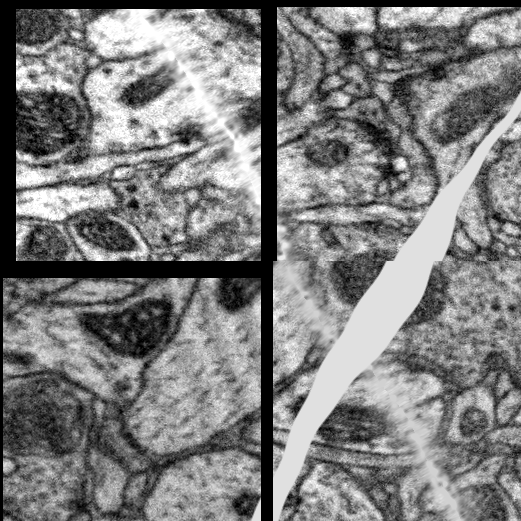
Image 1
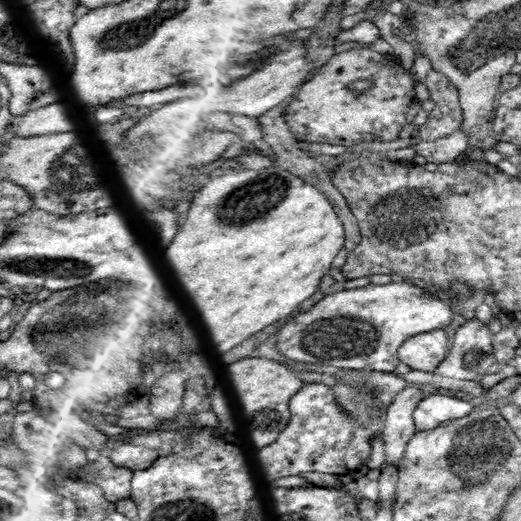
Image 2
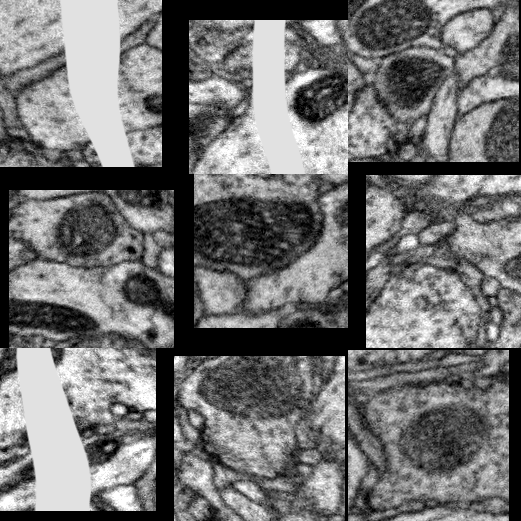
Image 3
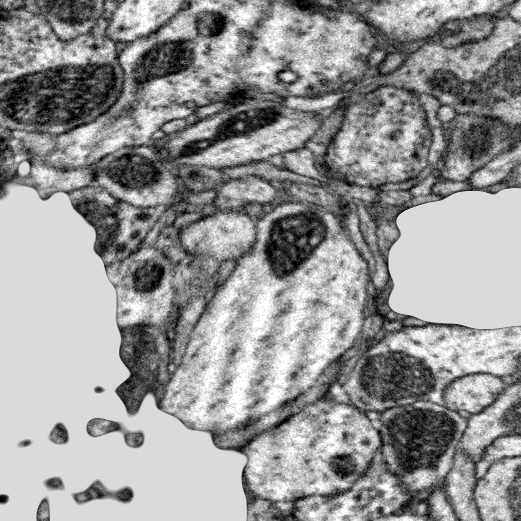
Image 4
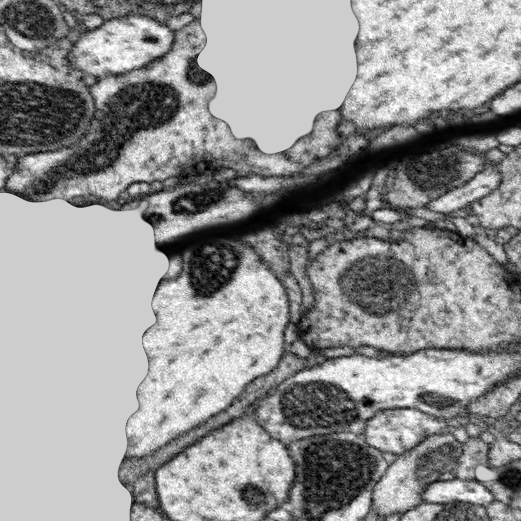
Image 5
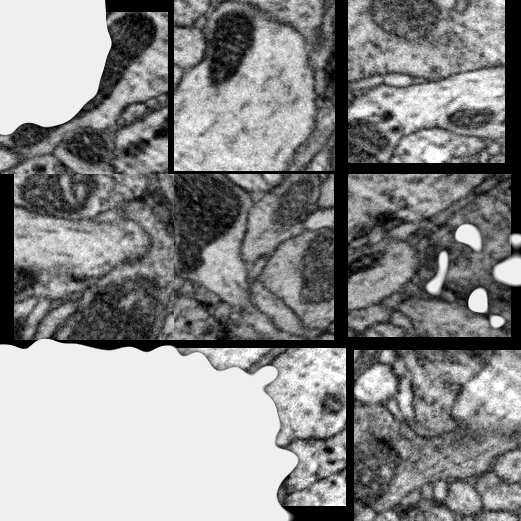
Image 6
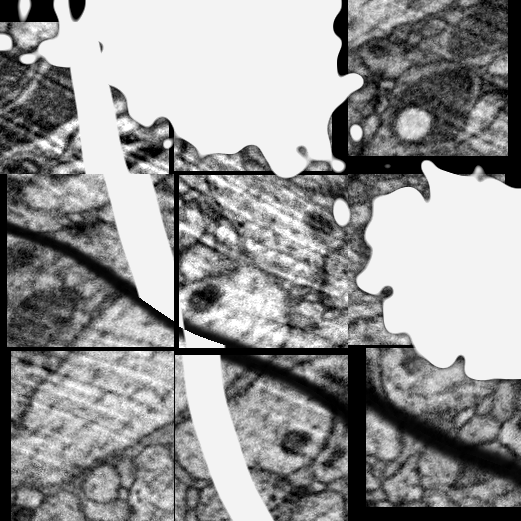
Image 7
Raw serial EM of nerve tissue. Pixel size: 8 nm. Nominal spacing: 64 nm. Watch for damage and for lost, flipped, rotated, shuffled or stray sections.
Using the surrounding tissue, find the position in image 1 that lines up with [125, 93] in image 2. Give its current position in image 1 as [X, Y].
[136, 150]

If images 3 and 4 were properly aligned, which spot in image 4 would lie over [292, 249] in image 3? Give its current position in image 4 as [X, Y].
[107, 104]

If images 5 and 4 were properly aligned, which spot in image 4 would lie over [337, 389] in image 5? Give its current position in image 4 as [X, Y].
[411, 358]

